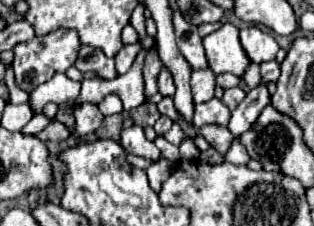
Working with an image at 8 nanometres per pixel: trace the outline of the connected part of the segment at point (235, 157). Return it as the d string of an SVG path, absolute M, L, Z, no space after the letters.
M234 138L232 146L230 146L228 154L226 154L226 162L230 162L230 164L236 164L236 166L244 166L248 160L250 160L250 156L248 156L248 152L244 150L242 142L240 142L238 138Z

